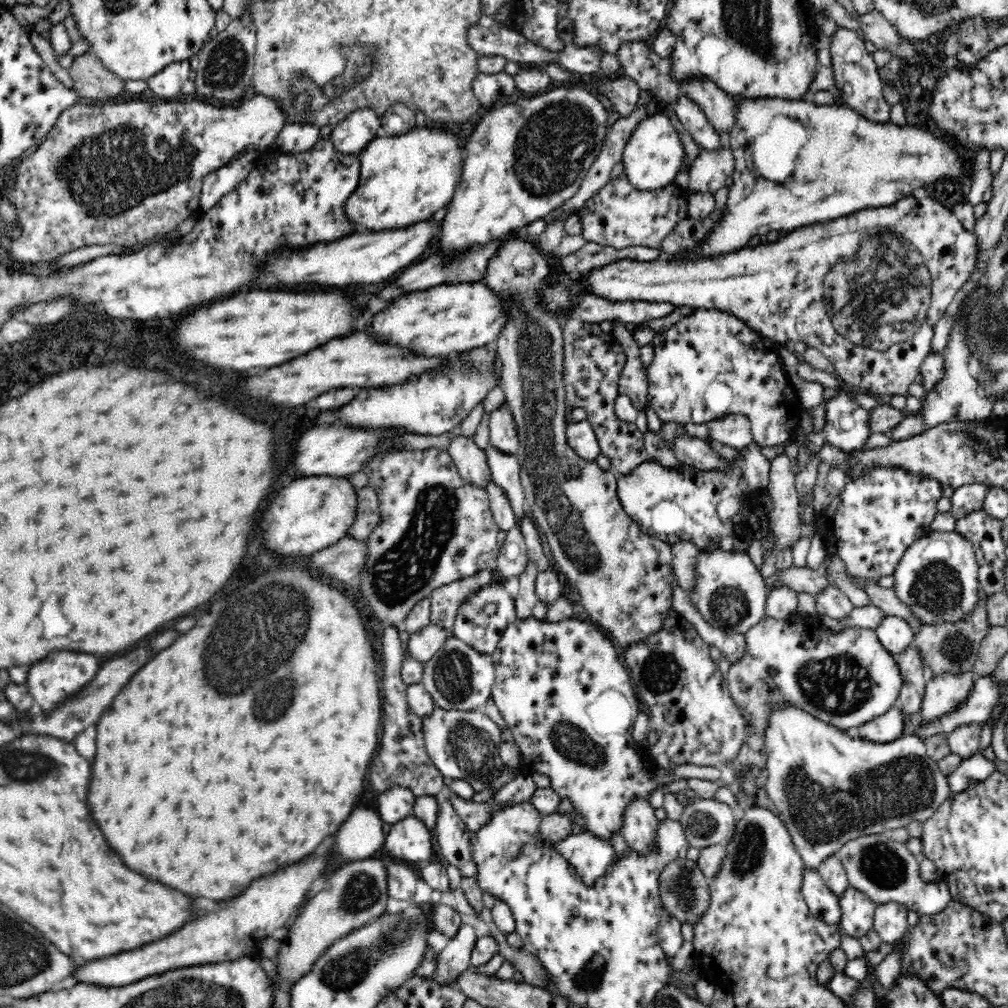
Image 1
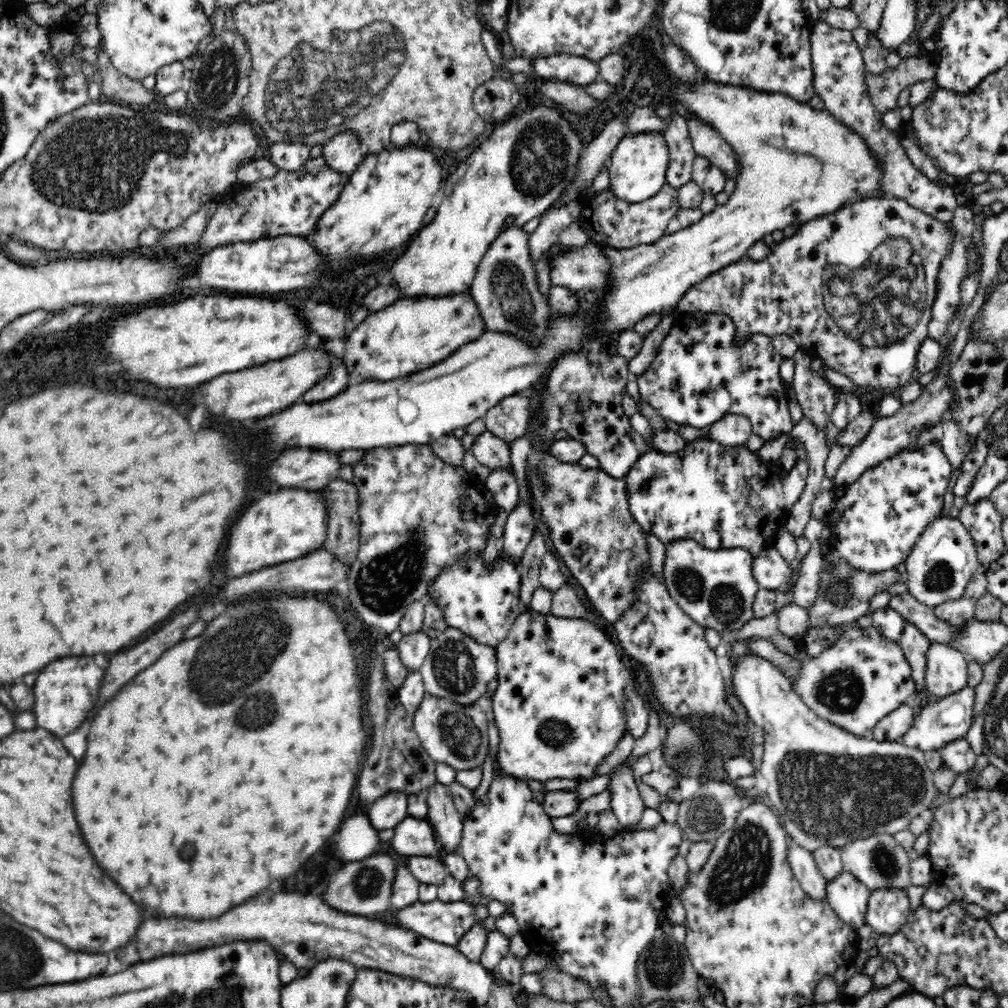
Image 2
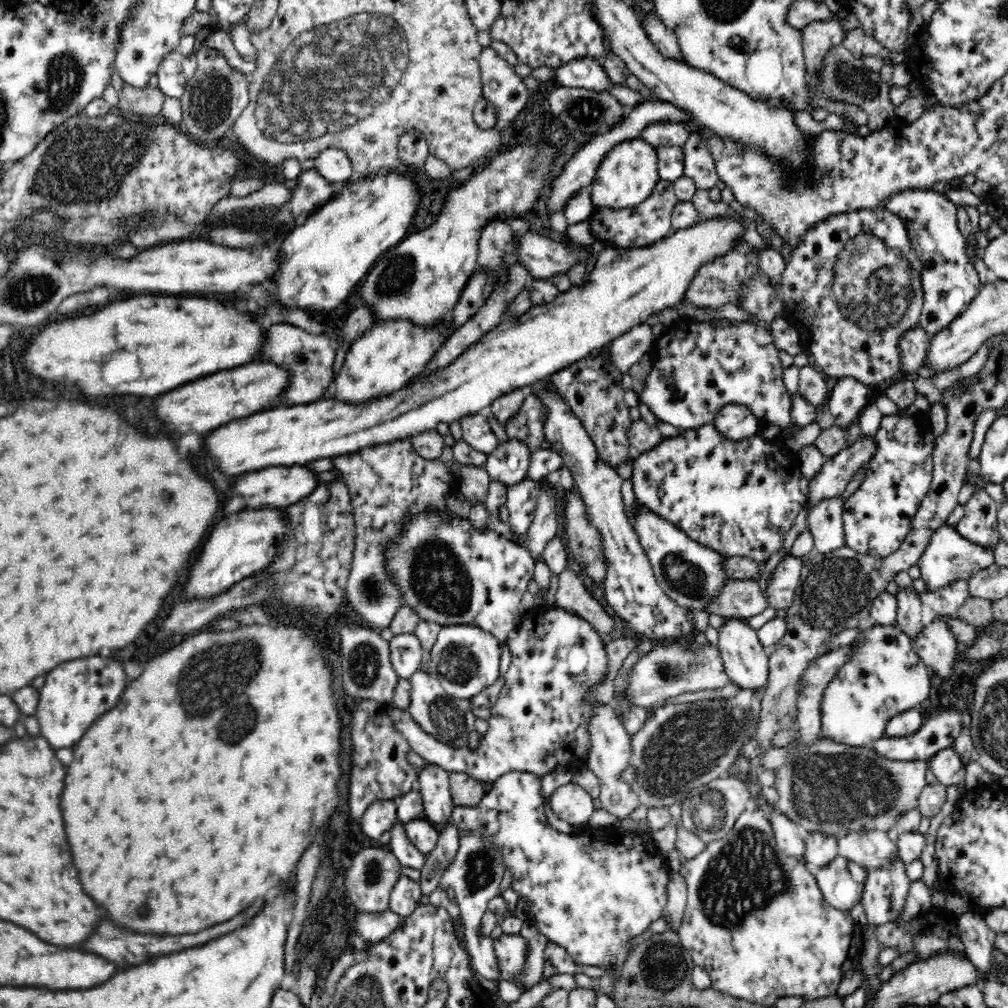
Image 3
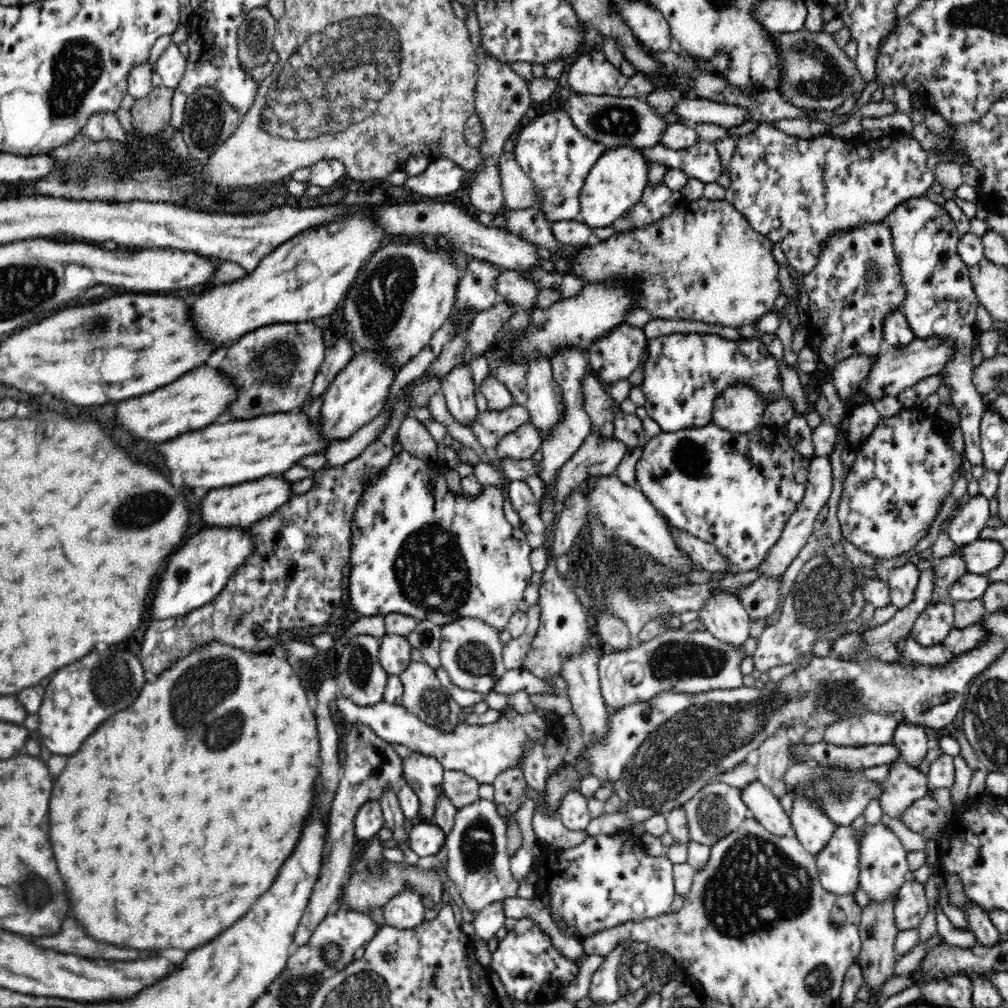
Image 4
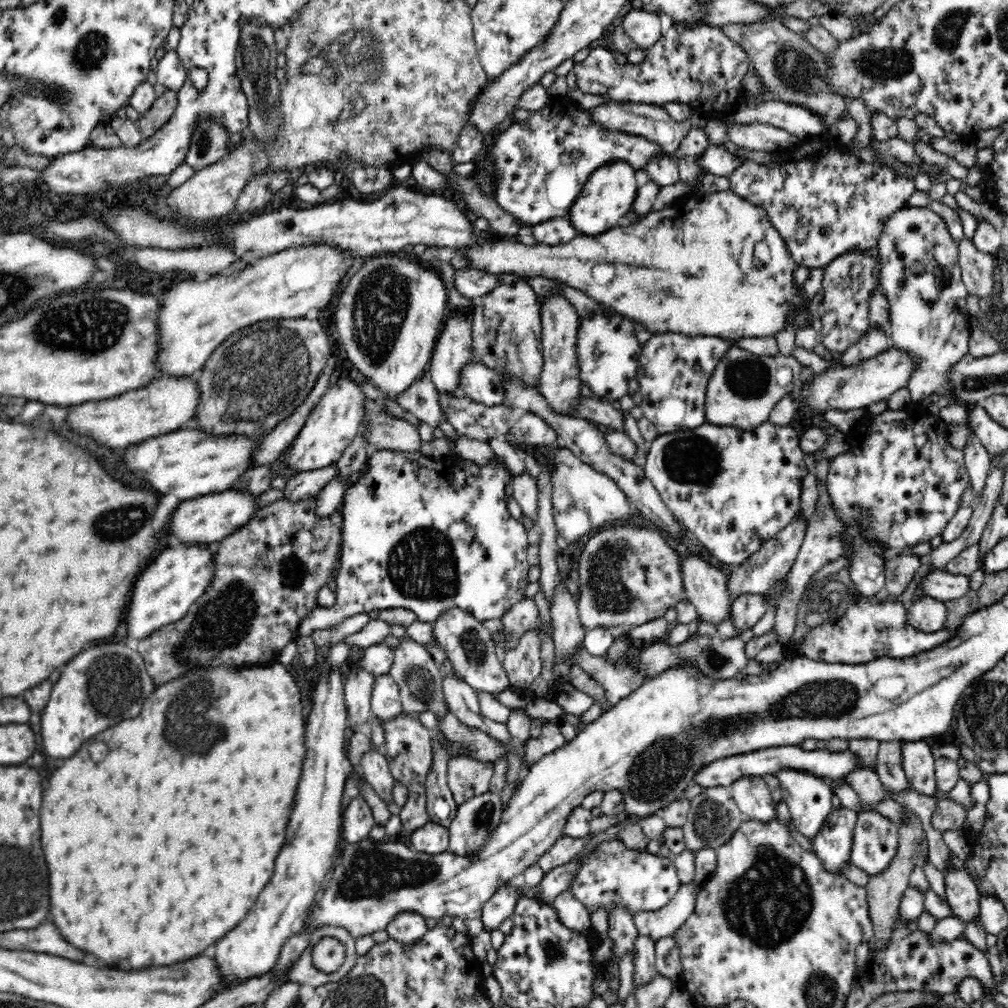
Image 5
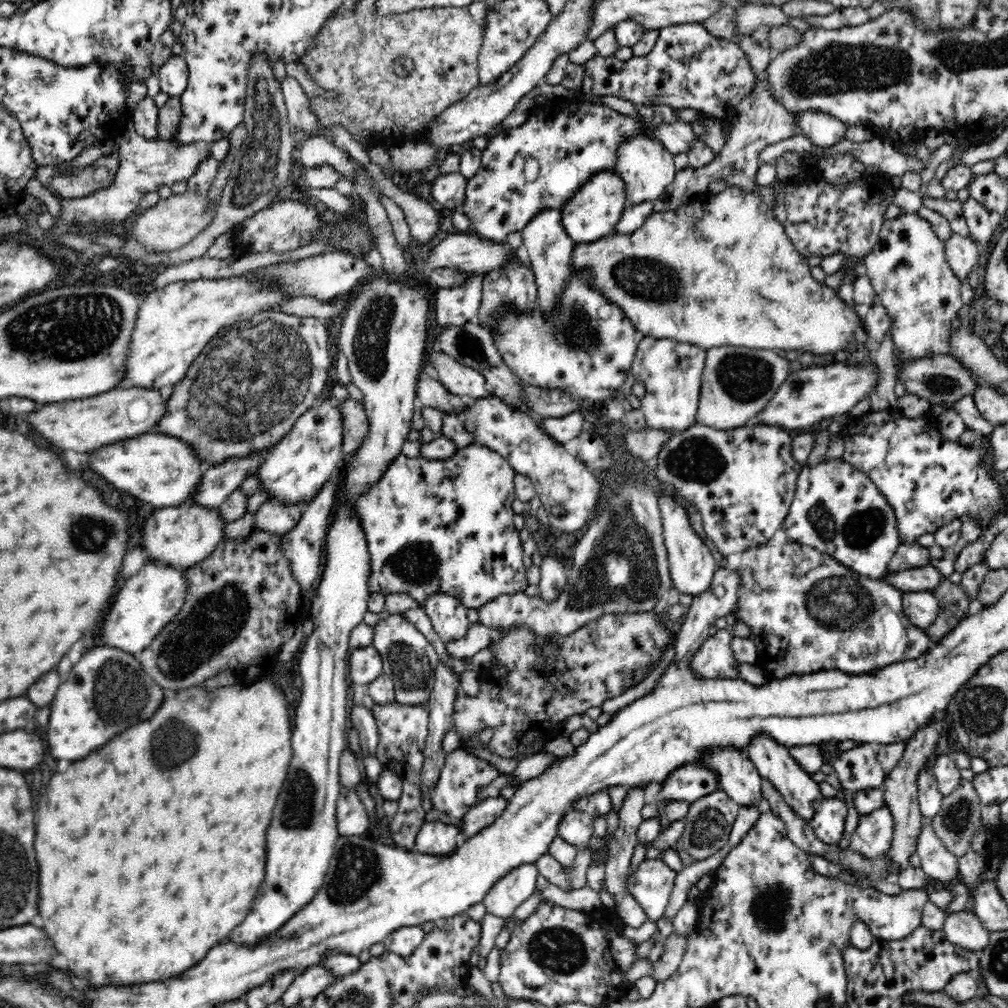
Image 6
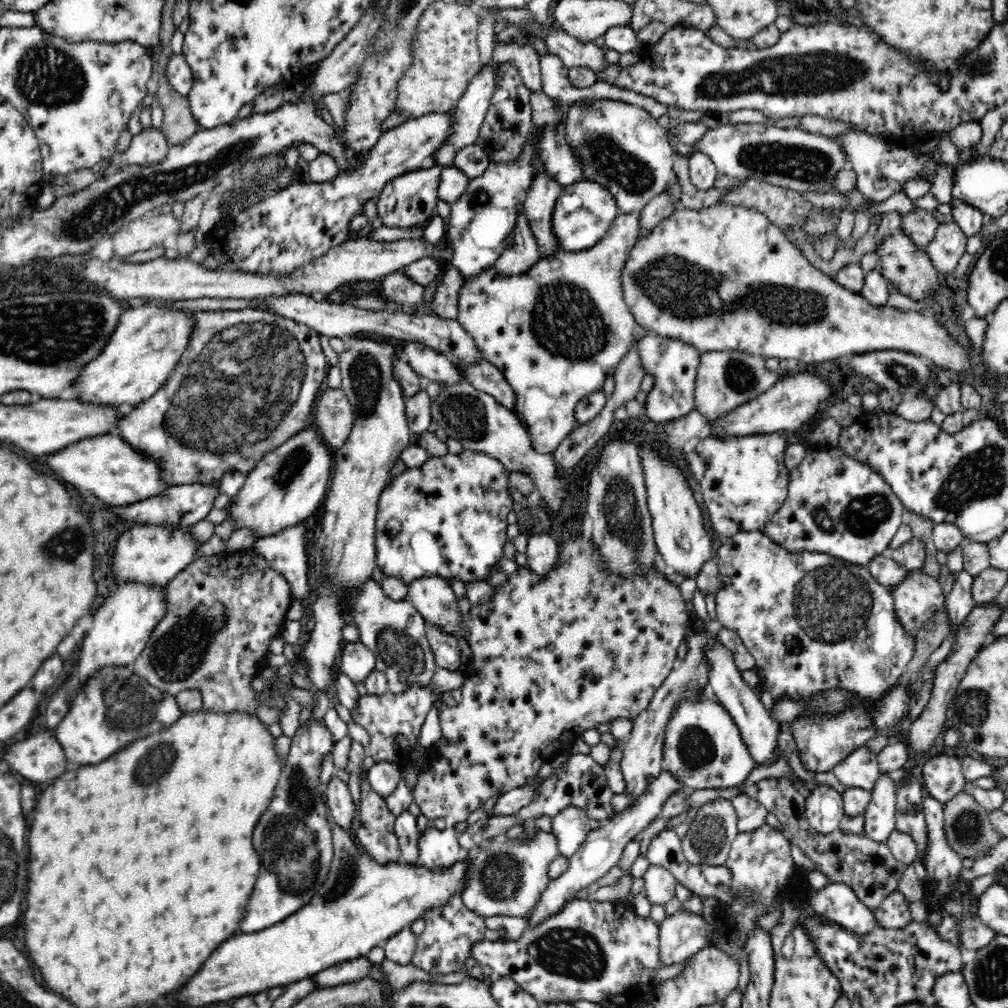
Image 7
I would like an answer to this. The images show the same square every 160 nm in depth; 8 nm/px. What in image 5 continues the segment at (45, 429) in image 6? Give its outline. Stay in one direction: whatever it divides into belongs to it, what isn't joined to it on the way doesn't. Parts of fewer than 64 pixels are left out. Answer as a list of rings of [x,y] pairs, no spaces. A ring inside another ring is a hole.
[[[160,376],[146,386],[128,390],[114,398],[72,406],[66,414],[66,422],[74,434],[92,438],[108,448],[126,448],[130,444],[140,444],[146,438],[188,427],[192,414],[196,412],[196,404],[198,387],[193,378]]]

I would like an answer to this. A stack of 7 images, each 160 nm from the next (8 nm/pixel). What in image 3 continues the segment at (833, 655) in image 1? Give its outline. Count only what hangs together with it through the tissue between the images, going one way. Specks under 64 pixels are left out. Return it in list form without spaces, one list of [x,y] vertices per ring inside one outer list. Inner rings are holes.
[[[894,625],[866,630],[857,638],[853,657],[835,674],[826,687],[822,699],[821,734],[826,739],[850,746],[866,747],[885,736],[887,724],[892,718],[915,704],[931,700],[936,687],[931,685],[928,670],[914,649],[913,640]]]

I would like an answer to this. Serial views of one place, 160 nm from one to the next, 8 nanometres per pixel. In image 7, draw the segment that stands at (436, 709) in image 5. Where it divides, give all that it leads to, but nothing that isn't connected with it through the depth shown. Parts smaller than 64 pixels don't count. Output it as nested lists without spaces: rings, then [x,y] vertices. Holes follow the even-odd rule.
[[[370,576],[366,582],[362,582],[358,586],[358,592],[348,594],[348,598],[342,599],[342,605],[348,605],[348,610],[352,610],[351,624],[356,627],[359,632],[358,641],[366,645],[372,653],[374,653],[375,664],[374,669],[386,675],[386,683],[388,683],[388,691],[394,694],[404,692],[408,686],[412,684],[430,684],[434,678],[434,672],[438,665],[435,661],[433,650],[428,642],[425,631],[425,620],[416,610],[416,607],[406,599],[394,600],[390,598],[382,588],[381,582]]]

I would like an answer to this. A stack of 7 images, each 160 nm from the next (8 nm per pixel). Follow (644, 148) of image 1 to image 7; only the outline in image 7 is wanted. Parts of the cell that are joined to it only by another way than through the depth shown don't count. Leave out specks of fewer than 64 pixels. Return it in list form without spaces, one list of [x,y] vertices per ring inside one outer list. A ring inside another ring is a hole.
[[[578,180],[563,186],[552,212],[552,231],[560,250],[578,252],[588,250],[600,242],[620,212],[612,193],[596,182]]]

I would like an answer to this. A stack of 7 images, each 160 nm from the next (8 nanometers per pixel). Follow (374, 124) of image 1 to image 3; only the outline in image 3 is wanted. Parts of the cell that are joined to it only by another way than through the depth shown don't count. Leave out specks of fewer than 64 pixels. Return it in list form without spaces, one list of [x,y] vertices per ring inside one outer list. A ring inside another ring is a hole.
[[[324,150],[314,159],[314,164],[316,171],[330,184],[355,178],[350,159],[342,150]]]

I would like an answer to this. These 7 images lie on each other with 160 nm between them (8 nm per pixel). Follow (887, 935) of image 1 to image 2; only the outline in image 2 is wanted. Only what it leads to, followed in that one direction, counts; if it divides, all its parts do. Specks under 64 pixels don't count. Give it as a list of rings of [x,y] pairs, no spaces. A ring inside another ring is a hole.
[[[907,888],[874,889],[869,894],[865,923],[877,934],[894,934],[910,914]]]

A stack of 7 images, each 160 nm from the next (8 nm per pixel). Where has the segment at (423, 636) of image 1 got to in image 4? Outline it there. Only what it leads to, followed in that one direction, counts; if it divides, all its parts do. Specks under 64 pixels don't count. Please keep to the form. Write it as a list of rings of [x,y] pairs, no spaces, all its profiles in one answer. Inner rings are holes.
[[[385,634],[378,646],[378,661],[389,675],[398,675],[410,664],[410,643],[400,635]]]

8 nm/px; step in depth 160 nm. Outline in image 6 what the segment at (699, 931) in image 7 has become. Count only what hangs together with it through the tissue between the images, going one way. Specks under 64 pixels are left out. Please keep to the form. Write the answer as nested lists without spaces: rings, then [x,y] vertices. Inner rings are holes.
[[[672,934],[666,937],[663,944],[663,952],[655,962],[654,980],[661,982],[667,980],[674,972],[678,971],[678,967],[682,962],[689,934]]]

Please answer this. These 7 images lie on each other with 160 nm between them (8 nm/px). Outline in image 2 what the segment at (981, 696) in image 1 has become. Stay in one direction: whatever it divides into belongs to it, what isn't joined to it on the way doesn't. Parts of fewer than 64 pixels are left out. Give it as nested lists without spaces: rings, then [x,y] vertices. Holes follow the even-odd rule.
[[[968,687],[941,699],[930,700],[924,707],[918,707],[918,714],[914,717],[912,726],[898,743],[922,752],[938,751],[954,739],[966,737],[966,732],[973,723],[972,708],[974,708],[974,689]]]

